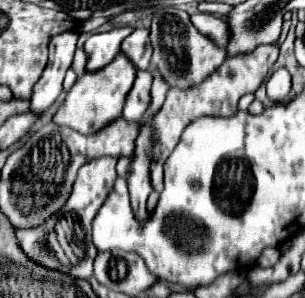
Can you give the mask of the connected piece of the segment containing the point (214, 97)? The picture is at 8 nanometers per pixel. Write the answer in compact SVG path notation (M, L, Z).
M257 46L251 54L247 56L235 56L227 58L219 70L215 70L211 76L207 76L201 84L189 86L189 88L171 88L167 92L165 106L161 106L157 118L155 118L155 134L157 134L157 144L153 148L153 162L151 162L151 184L153 190L161 192L163 190L163 162L167 156L173 152L177 146L181 132L189 122L193 122L199 116L233 116L237 112L237 102L243 94L255 92L261 82L267 78L269 70L277 62L279 48L277 46Z

